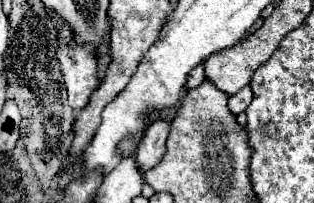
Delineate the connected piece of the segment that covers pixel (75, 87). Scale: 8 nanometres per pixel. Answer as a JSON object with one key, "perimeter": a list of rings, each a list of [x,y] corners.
{"perimeter":[[[66,31],[58,33],[58,41],[58,61],[68,89],[68,105],[72,105],[72,109],[84,109],[92,91],[100,85],[94,49],[90,45],[70,47],[70,35]]]}

